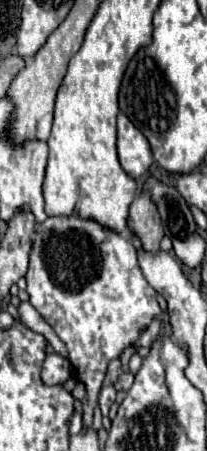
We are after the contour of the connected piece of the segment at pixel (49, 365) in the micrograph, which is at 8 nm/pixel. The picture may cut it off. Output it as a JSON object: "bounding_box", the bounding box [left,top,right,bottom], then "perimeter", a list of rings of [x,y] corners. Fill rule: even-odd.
{"bounding_box":[41,352,71,386],"perimeter":[[[55,352],[47,354],[43,368],[41,368],[41,380],[47,386],[55,386],[55,384],[63,384],[67,380],[67,376],[71,374],[71,364],[69,360],[57,356]]]}

